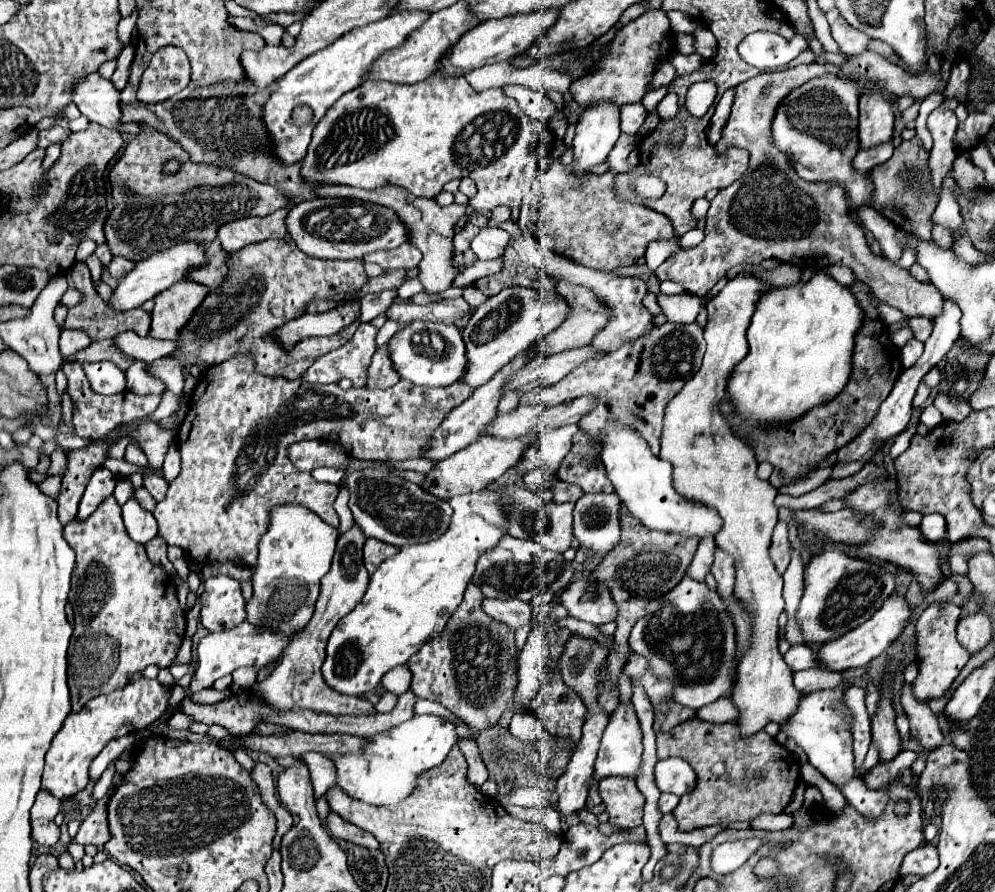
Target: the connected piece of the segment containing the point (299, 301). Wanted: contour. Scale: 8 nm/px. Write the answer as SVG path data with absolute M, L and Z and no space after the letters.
M271 239L271 241L261 241L255 245L245 245L241 251L227 253L227 275L223 279L223 285L209 289L207 297L197 307L191 321L179 331L179 337L175 339L175 343L179 345L177 351L167 357L179 361L183 369L189 369L191 365L197 365L197 363L205 363L205 367L211 367L211 365L223 363L235 355L249 355L255 359L255 369L267 377L283 377L289 381L299 379L301 373L307 371L309 365L315 363L317 357L347 343L353 337L353 333L357 331L361 321L355 319L351 325L343 327L339 333L329 335L329 337L301 339L299 343L293 345L291 351L287 351L273 337L273 331L283 327L283 323L305 315L307 307L313 299L331 299L335 295L349 295L347 301L355 301L357 299L355 295L367 281L369 281L369 277L361 265L361 261L323 261L323 259L307 257L293 245L293 241L283 241L283 239Z

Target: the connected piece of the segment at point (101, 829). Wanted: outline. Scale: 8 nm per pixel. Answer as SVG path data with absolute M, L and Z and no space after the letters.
M111 791L97 801L95 809L85 817L79 833L71 839L71 843L79 843L79 845L105 845L111 839L111 833L107 829L107 813L105 813L105 805L107 805L107 797L111 795Z

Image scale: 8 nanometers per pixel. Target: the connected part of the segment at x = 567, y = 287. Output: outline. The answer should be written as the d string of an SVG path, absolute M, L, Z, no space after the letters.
M557 279L557 293L571 305L571 313L567 315L567 321L563 321L563 325L559 325L559 329L555 329L555 333L549 333L547 337L543 337L541 343L537 343L533 347L533 355L555 355L573 347L583 347L589 345L593 341L593 337L609 323L611 319L611 309L589 289L583 285L573 285L565 279Z

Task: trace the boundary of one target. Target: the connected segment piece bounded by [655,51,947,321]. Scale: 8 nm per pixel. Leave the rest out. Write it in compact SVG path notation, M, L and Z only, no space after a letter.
M873 51L849 57L843 67L835 67L829 63L809 63L785 71L761 73L753 79L747 79L745 83L739 83L735 87L735 103L731 117L723 129L721 143L714 147L718 153L723 153L727 147L747 149L751 153L749 169L739 181L735 181L727 189L721 189L711 201L709 215L705 217L705 239L693 249L679 249L673 257L669 257L661 267L655 269L655 275L659 277L659 281L675 281L683 285L683 289L691 295L707 297L715 283L723 279L735 265L759 265L765 259L779 259L797 267L801 267L801 259L811 267L845 265L853 269L853 273L863 283L867 283L875 297L879 297L881 301L897 307L907 317L925 317L929 321L935 321L943 313L943 295L933 285L917 281L907 269L899 269L885 257L873 255L865 241L863 227L853 221L849 213L845 193L837 185L815 185L803 181L791 169L787 155L779 153L779 149L771 145L767 129L771 127L771 113L775 113L775 105L779 105L779 101L787 93L791 93L791 89L823 73L845 77L865 75L897 97L911 95L915 99L925 99L947 83L941 71L931 73L929 69L921 77L907 77L907 73L903 73L899 65L889 63Z

